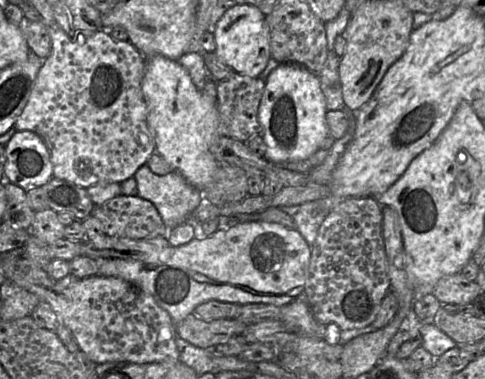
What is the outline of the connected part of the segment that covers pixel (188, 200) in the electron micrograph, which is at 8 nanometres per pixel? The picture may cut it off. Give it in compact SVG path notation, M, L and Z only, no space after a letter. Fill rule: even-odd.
M146 163L134 177L138 185L137 196L155 205L168 229L186 222L198 205L206 200L203 193L177 171L158 175Z

